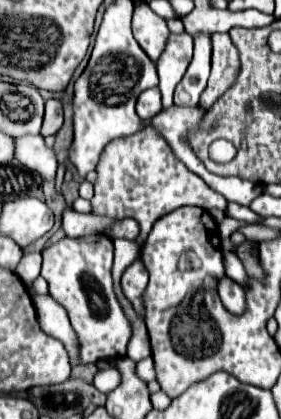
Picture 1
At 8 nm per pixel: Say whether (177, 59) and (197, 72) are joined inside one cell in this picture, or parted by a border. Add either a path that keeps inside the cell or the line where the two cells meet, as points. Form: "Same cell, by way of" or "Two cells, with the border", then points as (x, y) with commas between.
Two cells, with the border (174, 105), (175, 88), (183, 79), (194, 54), (194, 37)

